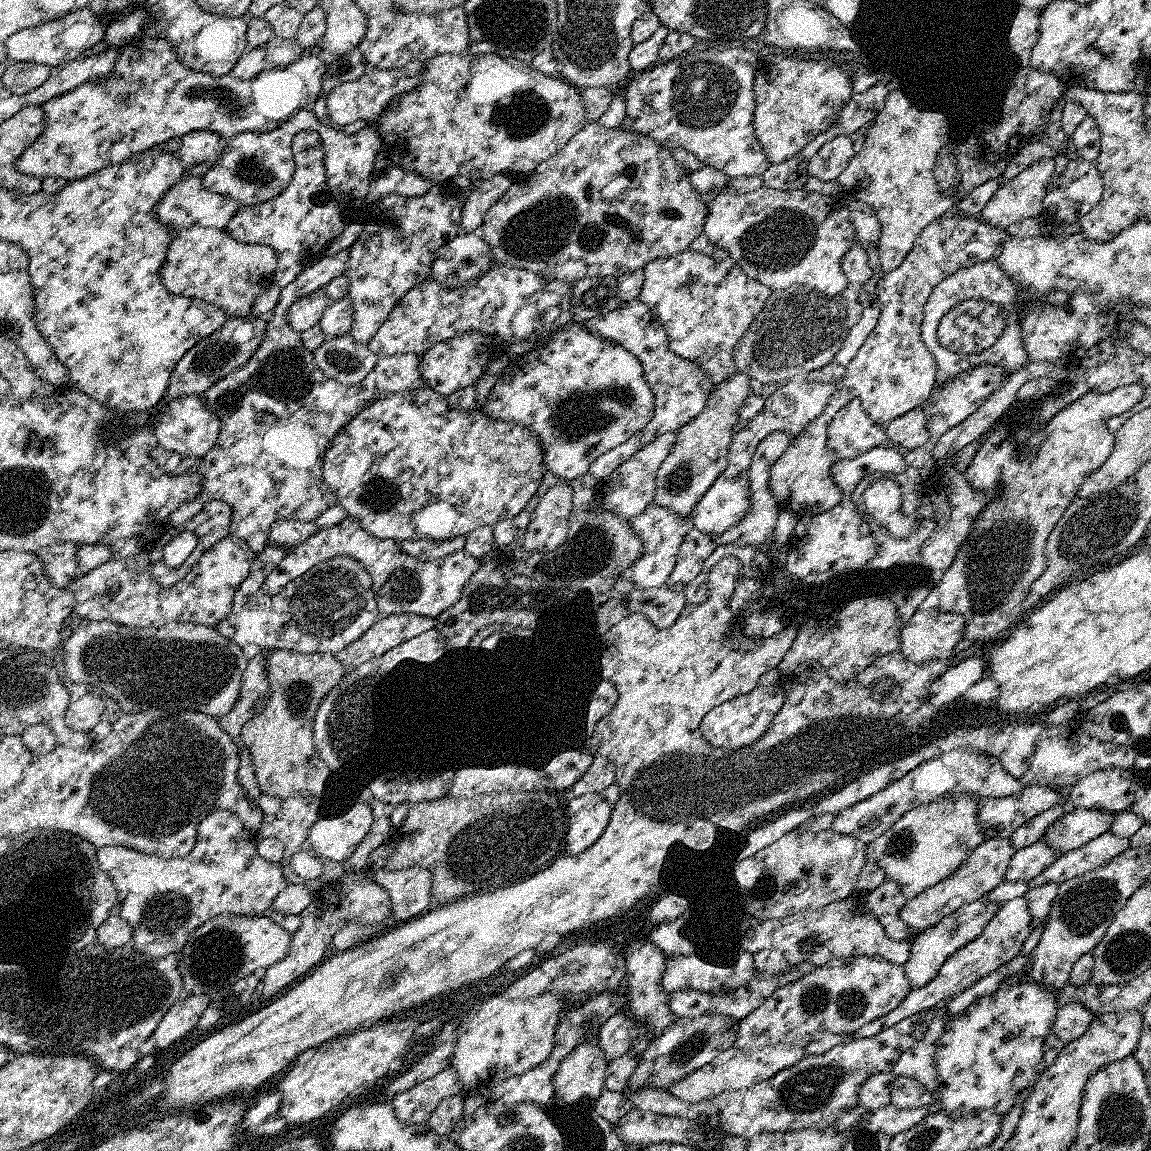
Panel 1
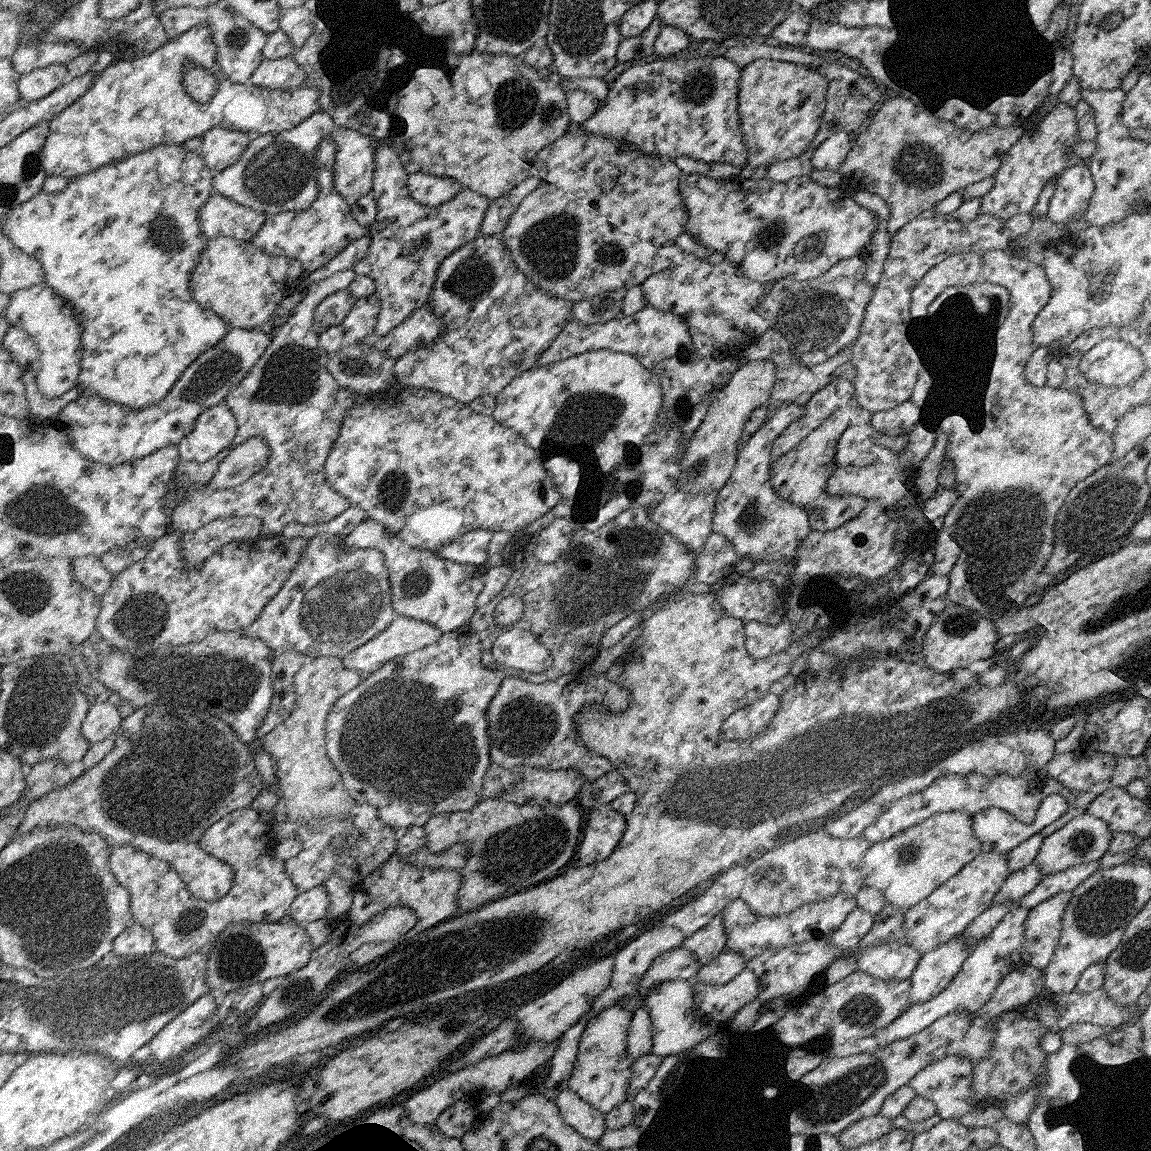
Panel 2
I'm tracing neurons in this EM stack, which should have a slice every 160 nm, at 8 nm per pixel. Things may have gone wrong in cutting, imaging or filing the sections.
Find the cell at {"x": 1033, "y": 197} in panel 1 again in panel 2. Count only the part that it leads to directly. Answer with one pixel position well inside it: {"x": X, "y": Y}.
{"x": 1046, "y": 151}

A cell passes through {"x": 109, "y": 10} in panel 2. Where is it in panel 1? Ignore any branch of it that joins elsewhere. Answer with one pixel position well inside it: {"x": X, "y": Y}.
{"x": 57, "y": 43}

